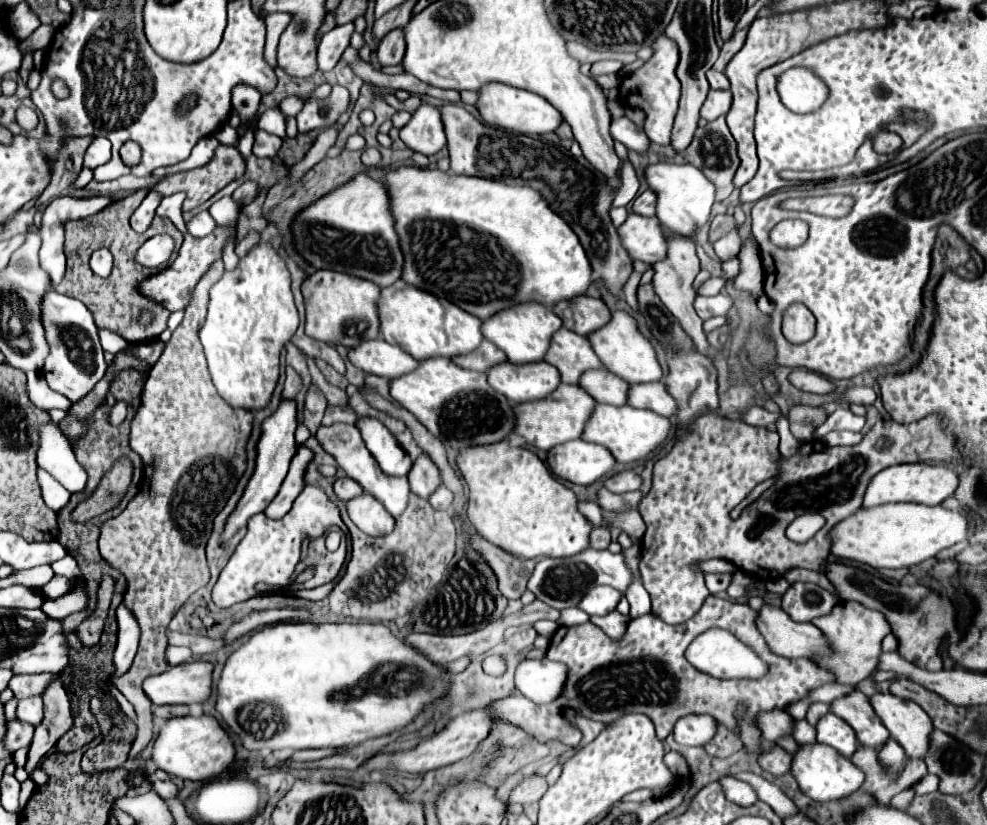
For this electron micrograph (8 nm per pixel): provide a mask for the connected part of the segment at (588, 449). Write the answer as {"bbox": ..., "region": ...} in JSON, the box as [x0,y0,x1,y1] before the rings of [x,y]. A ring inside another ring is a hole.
{"bbox":[548,440,616,484],"region":[[[572,440],[548,450],[550,470],[574,484],[592,484],[612,472],[616,460],[608,450],[584,440]]]}

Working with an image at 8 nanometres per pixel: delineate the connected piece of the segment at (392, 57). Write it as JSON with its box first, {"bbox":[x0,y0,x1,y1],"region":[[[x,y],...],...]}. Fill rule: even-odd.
{"bbox":[376,28,406,66],"region":[[[396,28],[382,38],[376,58],[378,58],[380,66],[394,66],[394,64],[402,62],[404,52],[406,52],[406,40],[402,34],[402,28]]]}

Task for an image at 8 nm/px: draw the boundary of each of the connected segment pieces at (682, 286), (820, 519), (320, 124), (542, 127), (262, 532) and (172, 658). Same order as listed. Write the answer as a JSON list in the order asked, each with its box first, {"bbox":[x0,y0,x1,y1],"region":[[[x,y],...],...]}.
[{"bbox":[652,234,714,358],"region":[[[668,234],[668,254],[666,254],[666,258],[662,262],[656,262],[652,268],[654,268],[652,286],[654,286],[654,292],[658,294],[658,298],[674,314],[674,318],[680,322],[680,326],[692,336],[698,350],[712,358],[714,350],[710,348],[710,344],[708,344],[708,340],[706,340],[706,336],[702,332],[702,320],[694,312],[694,306],[692,306],[694,298],[696,298],[692,282],[694,282],[696,274],[700,272],[700,260],[696,256],[696,238],[694,236],[672,236],[672,234]]]},{"bbox":[788,512,825,542],"region":[[[806,512],[804,516],[796,518],[790,528],[788,528],[788,536],[790,540],[796,540],[796,542],[806,542],[810,540],[822,526],[825,524],[824,517],[818,512]]]},{"bbox":[296,86,350,132],"region":[[[334,86],[326,100],[308,98],[304,102],[304,108],[296,116],[298,130],[310,132],[316,128],[326,128],[326,126],[336,124],[340,114],[346,112],[348,102],[350,102],[350,94],[344,86]]]},{"bbox":[476,82,562,136],"region":[[[490,82],[480,88],[476,108],[486,124],[496,126],[496,128],[504,128],[504,130],[510,130],[516,134],[526,134],[526,136],[554,132],[562,122],[560,112],[550,102],[546,102],[542,96],[528,92],[528,90],[514,88],[514,86],[506,86],[500,82]]]},{"bbox":[212,486,350,608],"region":[[[304,486],[304,490],[294,500],[292,510],[280,520],[272,520],[266,514],[252,516],[248,520],[246,536],[236,546],[234,554],[220,572],[220,578],[212,590],[214,604],[218,604],[220,608],[230,608],[234,604],[246,602],[258,594],[256,592],[258,582],[266,582],[278,588],[288,586],[292,582],[290,578],[294,574],[294,568],[302,556],[304,538],[308,540],[320,538],[330,526],[338,526],[344,532],[348,541],[348,556],[350,556],[350,533],[340,518],[336,504],[332,504],[324,494],[324,490],[318,486]]]},{"bbox":[166,646,192,666],"region":[[[170,646],[168,652],[166,652],[166,658],[168,658],[168,664],[170,666],[176,666],[176,664],[182,664],[182,662],[188,662],[192,658],[192,650],[190,648]]]}]

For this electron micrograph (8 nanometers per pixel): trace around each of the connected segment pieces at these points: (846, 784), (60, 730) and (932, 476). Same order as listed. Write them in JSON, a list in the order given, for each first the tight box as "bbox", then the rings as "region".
[{"bbox":[790,742,864,802],"region":[[[818,742],[798,746],[798,752],[792,756],[790,774],[796,778],[800,790],[818,802],[838,800],[842,796],[848,796],[850,792],[860,790],[862,780],[864,780],[864,772],[856,768],[848,758],[834,752],[834,748],[818,744]]]},{"bbox":[26,682,74,776],"region":[[[58,682],[50,684],[50,690],[46,690],[42,694],[42,698],[44,698],[44,720],[36,726],[34,740],[32,740],[32,746],[28,752],[28,762],[26,762],[28,776],[32,776],[32,772],[38,768],[38,764],[46,756],[46,752],[50,748],[54,748],[56,742],[74,724],[70,700],[68,700],[62,684],[58,684]]]},{"bbox":[864,462,958,506],"region":[[[918,462],[918,464],[896,464],[890,468],[884,468],[878,472],[866,490],[864,506],[880,506],[886,502],[918,502],[926,506],[936,506],[948,496],[954,494],[958,486],[958,476],[944,464],[930,464],[930,462]]]}]

